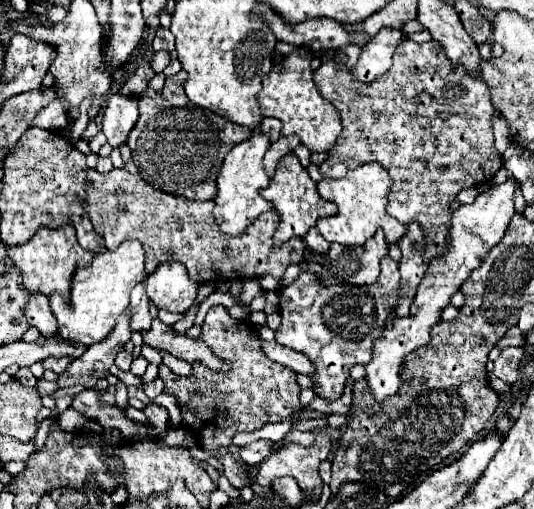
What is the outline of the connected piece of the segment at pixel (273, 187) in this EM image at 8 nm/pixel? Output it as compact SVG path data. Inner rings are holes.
M294 152L286 154L282 160L280 160L280 166L276 166L276 172L270 180L270 186L264 188L264 192L260 192L264 196L264 200L272 202L274 206L274 212L280 216L280 222L278 222L278 228L274 232L274 244L284 244L288 238L292 236L298 236L302 238L314 224L320 216L330 216L330 214L336 214L336 204L324 200L318 190L316 190L316 182L308 176L306 168L300 166L298 158L294 156Z

